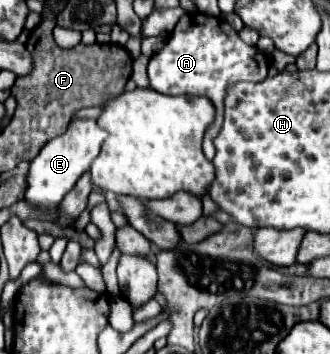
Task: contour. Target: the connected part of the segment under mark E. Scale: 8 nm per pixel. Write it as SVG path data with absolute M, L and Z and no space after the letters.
M74 120L70 122L68 130L62 136L56 136L46 142L46 146L40 150L40 154L30 162L28 170L28 188L24 194L24 200L38 212L48 214L54 210L62 198L76 186L78 178L90 170L90 164L100 152L100 146L108 132L96 124L96 120Z

